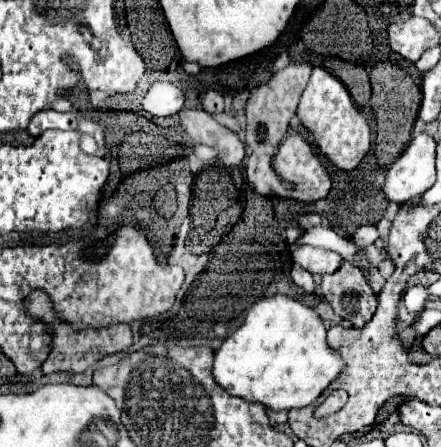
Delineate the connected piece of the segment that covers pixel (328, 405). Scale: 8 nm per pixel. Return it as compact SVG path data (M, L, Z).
M332 391L318 407L316 407L316 415L320 415L320 417L326 417L326 415L332 415L332 413L336 413L344 403L346 403L346 399L348 399L348 393L344 393L344 391Z

